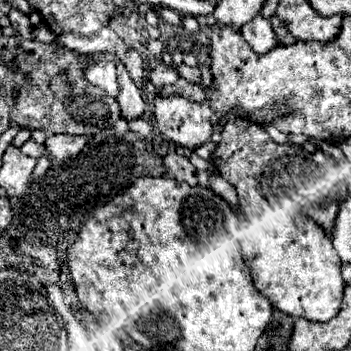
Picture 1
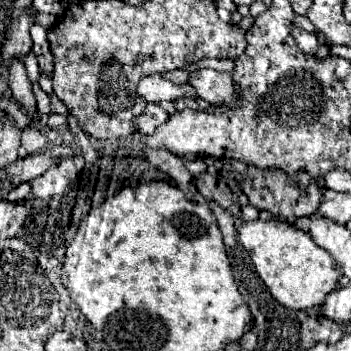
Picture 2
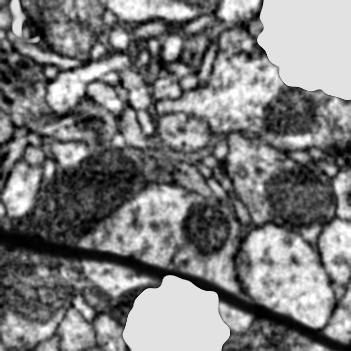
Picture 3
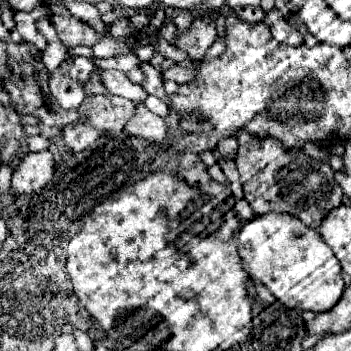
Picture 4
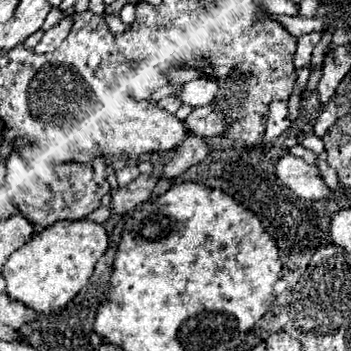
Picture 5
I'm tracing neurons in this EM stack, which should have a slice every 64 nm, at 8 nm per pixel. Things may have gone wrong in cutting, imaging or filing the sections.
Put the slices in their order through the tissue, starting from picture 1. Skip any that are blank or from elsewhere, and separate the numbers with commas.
1, 3, 4, 5, 2

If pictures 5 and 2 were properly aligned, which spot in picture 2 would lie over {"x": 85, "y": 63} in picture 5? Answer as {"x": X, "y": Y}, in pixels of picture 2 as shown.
{"x": 270, "y": 66}

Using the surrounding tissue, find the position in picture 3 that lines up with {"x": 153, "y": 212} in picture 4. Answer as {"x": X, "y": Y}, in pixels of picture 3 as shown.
{"x": 156, "y": 222}

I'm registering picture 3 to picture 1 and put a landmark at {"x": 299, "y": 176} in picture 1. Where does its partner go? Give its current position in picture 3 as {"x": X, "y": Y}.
{"x": 300, "y": 187}

